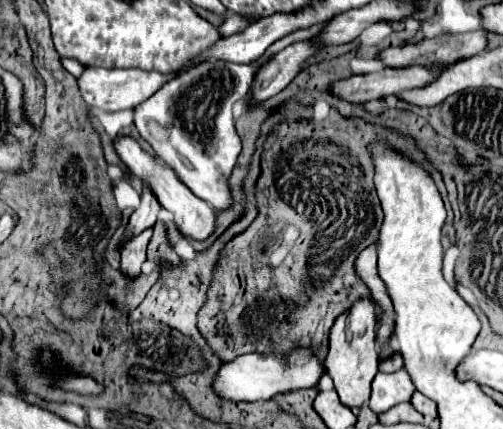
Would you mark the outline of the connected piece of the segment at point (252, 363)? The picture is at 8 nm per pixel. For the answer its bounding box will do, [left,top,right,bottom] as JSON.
[212,349,324,401]

